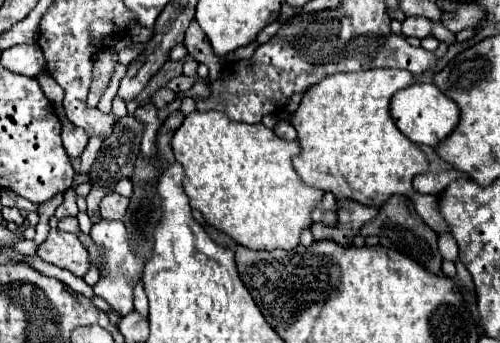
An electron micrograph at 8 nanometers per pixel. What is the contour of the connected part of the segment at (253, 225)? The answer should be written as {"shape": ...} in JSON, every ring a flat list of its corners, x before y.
{"shape":[[191,112,171,140,175,160,183,166,183,190,191,200,191,208,199,210,207,224,225,232,237,244,249,250,293,250,299,244,303,228,311,226,311,210,323,198,323,192,307,186,291,166,291,158,299,154,297,142,281,140,263,124,235,122,225,112]]}

